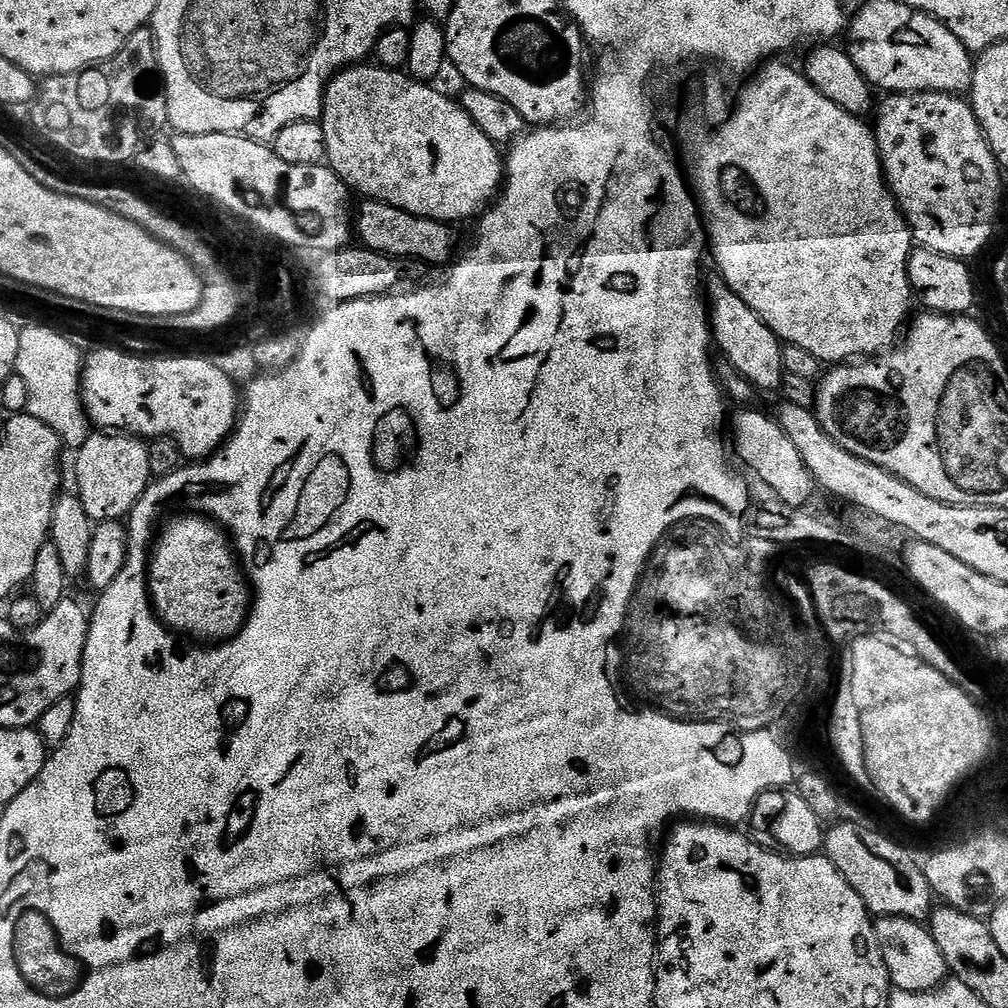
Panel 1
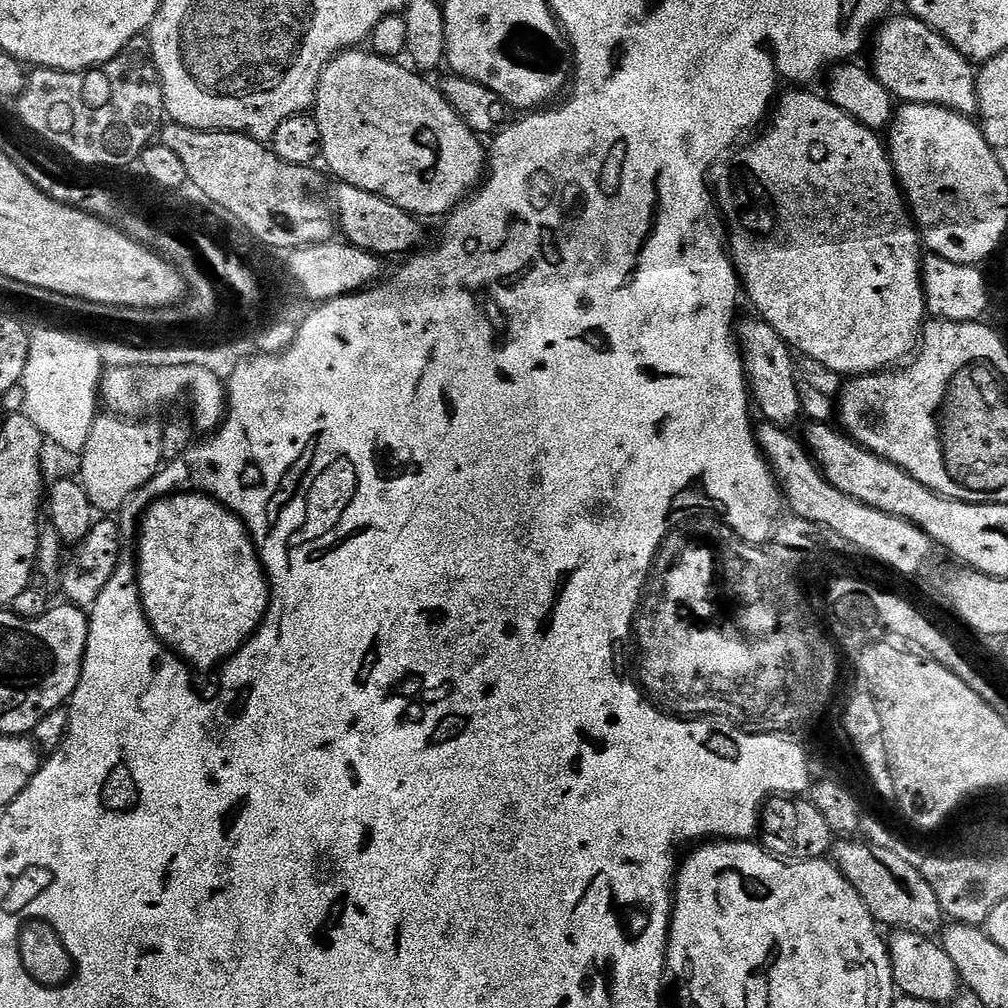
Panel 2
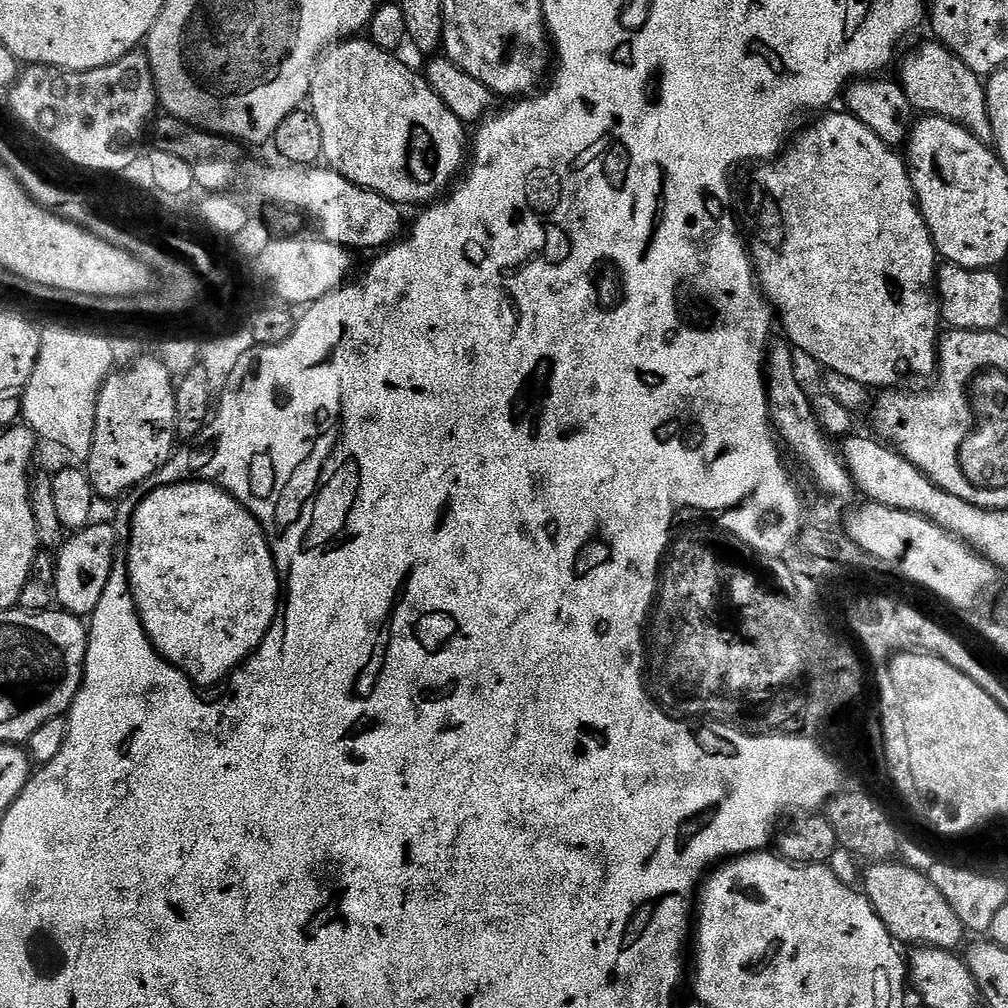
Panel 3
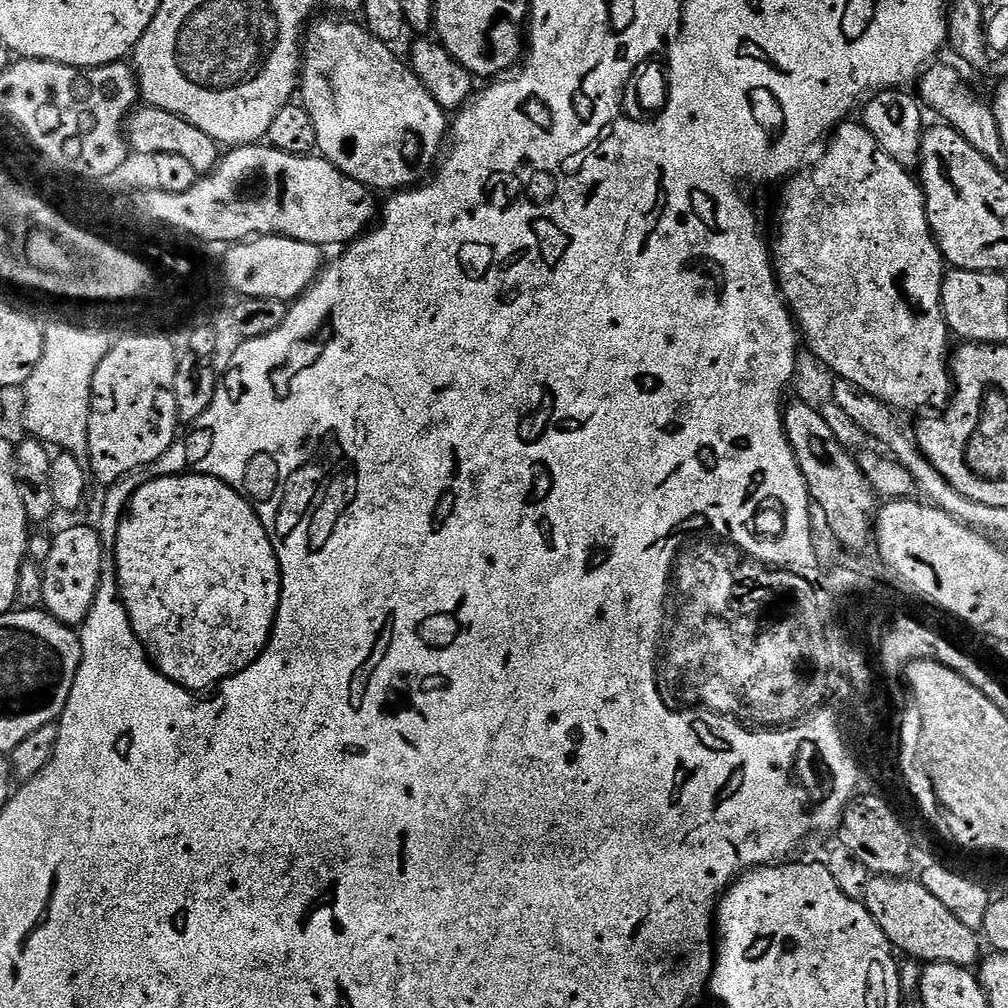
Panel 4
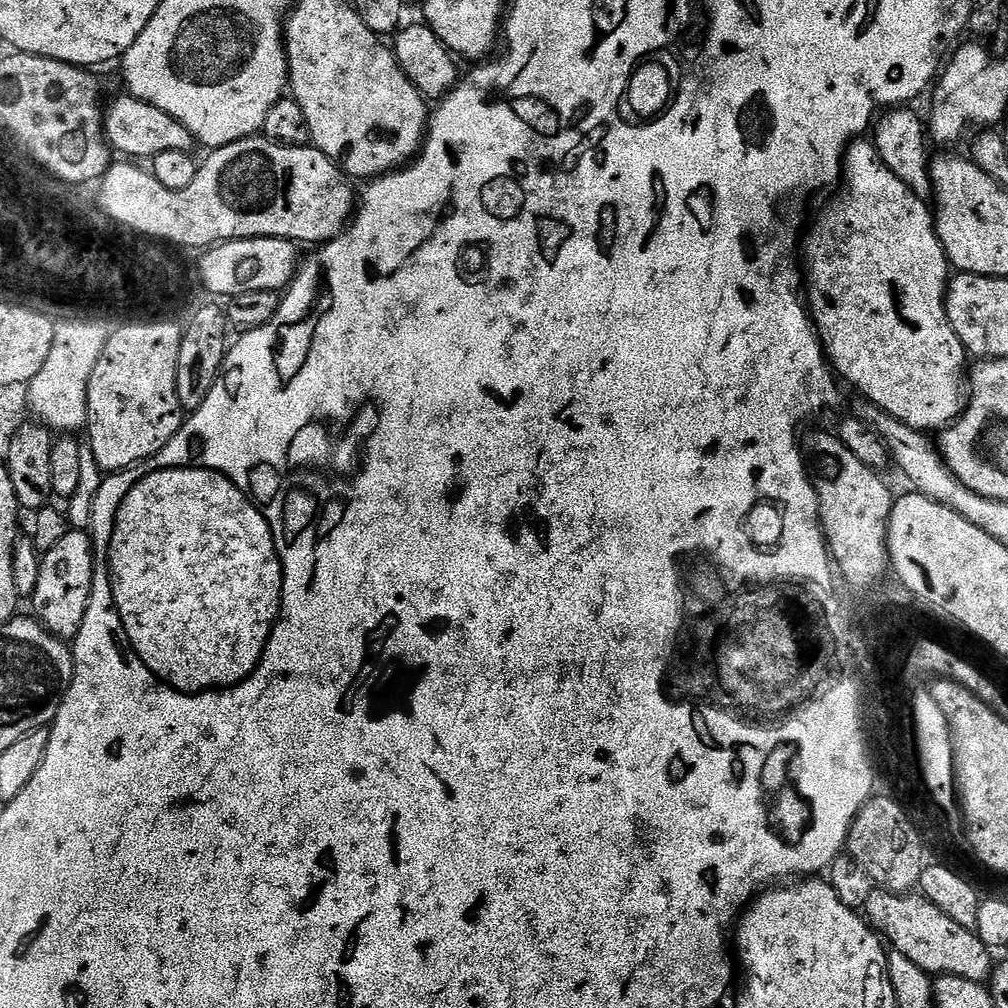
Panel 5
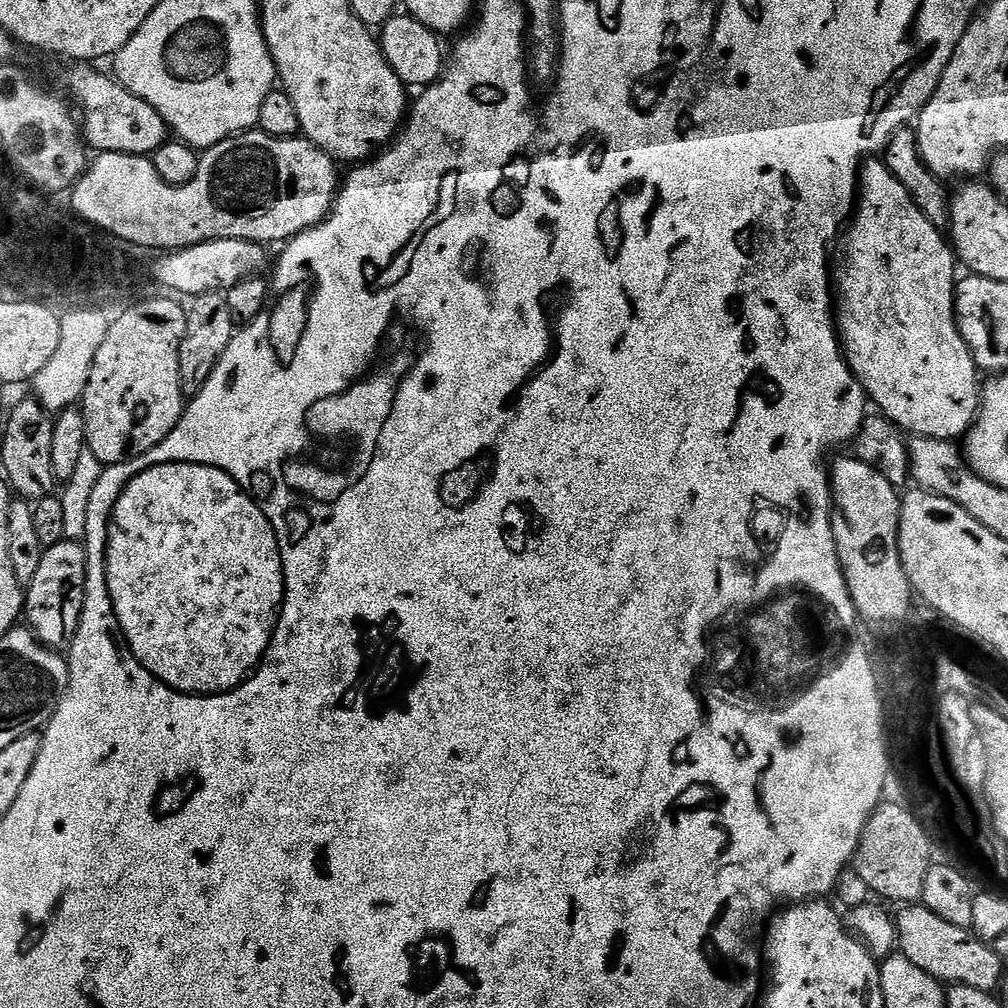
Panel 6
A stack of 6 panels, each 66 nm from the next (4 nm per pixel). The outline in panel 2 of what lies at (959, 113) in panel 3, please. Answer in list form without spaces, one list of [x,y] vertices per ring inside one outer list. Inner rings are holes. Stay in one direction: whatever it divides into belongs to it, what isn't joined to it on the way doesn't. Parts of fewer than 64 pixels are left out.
[[[893,15],[879,25],[871,45],[872,75],[878,78],[878,82],[882,82],[882,86],[886,86],[886,90],[890,90],[897,101],[905,104],[937,104],[971,117],[978,108],[977,69],[973,61],[954,50],[954,46],[950,46],[950,42],[946,42],[942,34],[938,34],[915,16],[903,15]]]

